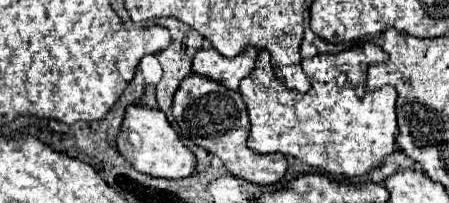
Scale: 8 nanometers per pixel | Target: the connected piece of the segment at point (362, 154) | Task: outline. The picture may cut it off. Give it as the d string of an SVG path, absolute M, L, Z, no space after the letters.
M370 42L338 54L303 58L302 70L310 82L310 90L302 96L276 80L268 50L260 50L256 68L240 82L240 94L246 102L252 126L248 148L260 154L280 152L298 158L330 178L354 178L380 168L382 160L390 156L396 146L396 90L384 86L368 92L364 86L368 68L386 60L388 54Z

